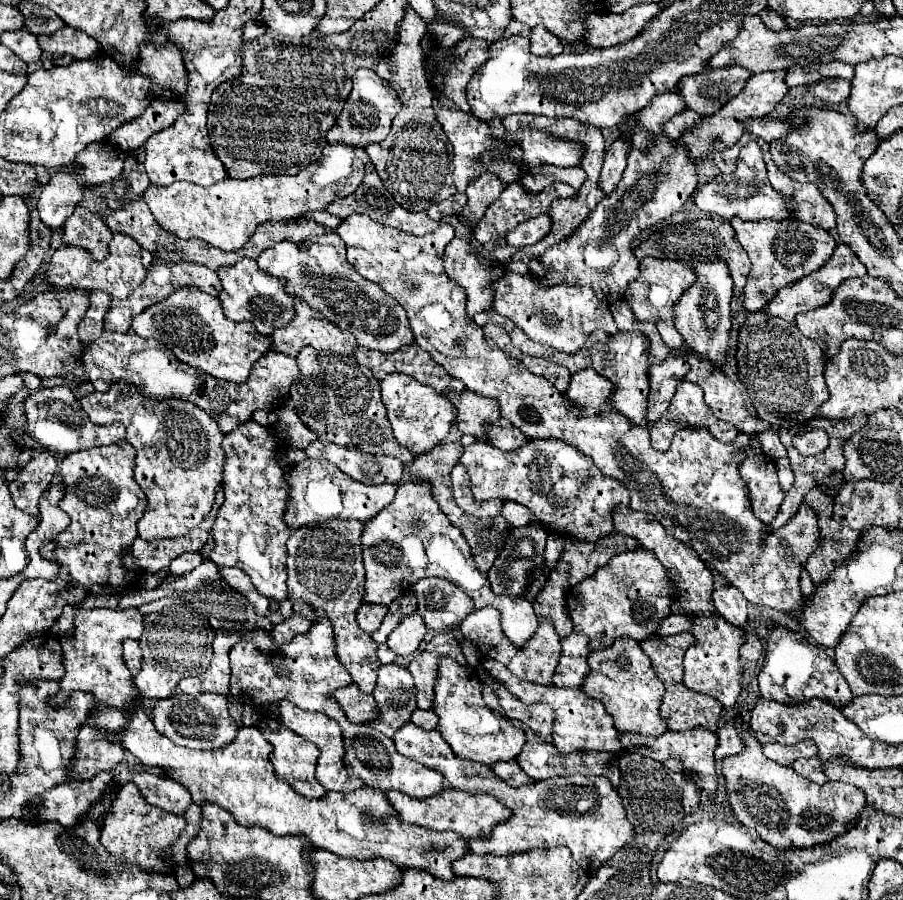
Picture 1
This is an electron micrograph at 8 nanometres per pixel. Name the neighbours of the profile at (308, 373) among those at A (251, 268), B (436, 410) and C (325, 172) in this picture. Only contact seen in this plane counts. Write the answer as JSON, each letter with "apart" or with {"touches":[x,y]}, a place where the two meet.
{"A":"apart","B":{"touches":[390,423]},"C":"apart"}

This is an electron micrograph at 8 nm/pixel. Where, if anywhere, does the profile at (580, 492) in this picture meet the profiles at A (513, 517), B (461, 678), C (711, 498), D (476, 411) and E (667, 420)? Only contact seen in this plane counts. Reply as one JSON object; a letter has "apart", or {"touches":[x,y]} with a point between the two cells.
{"A":{"touches":[525,507]},"B":"apart","C":{"touches":[590,460]},"D":{"touches":[483,441]},"E":"apart"}

